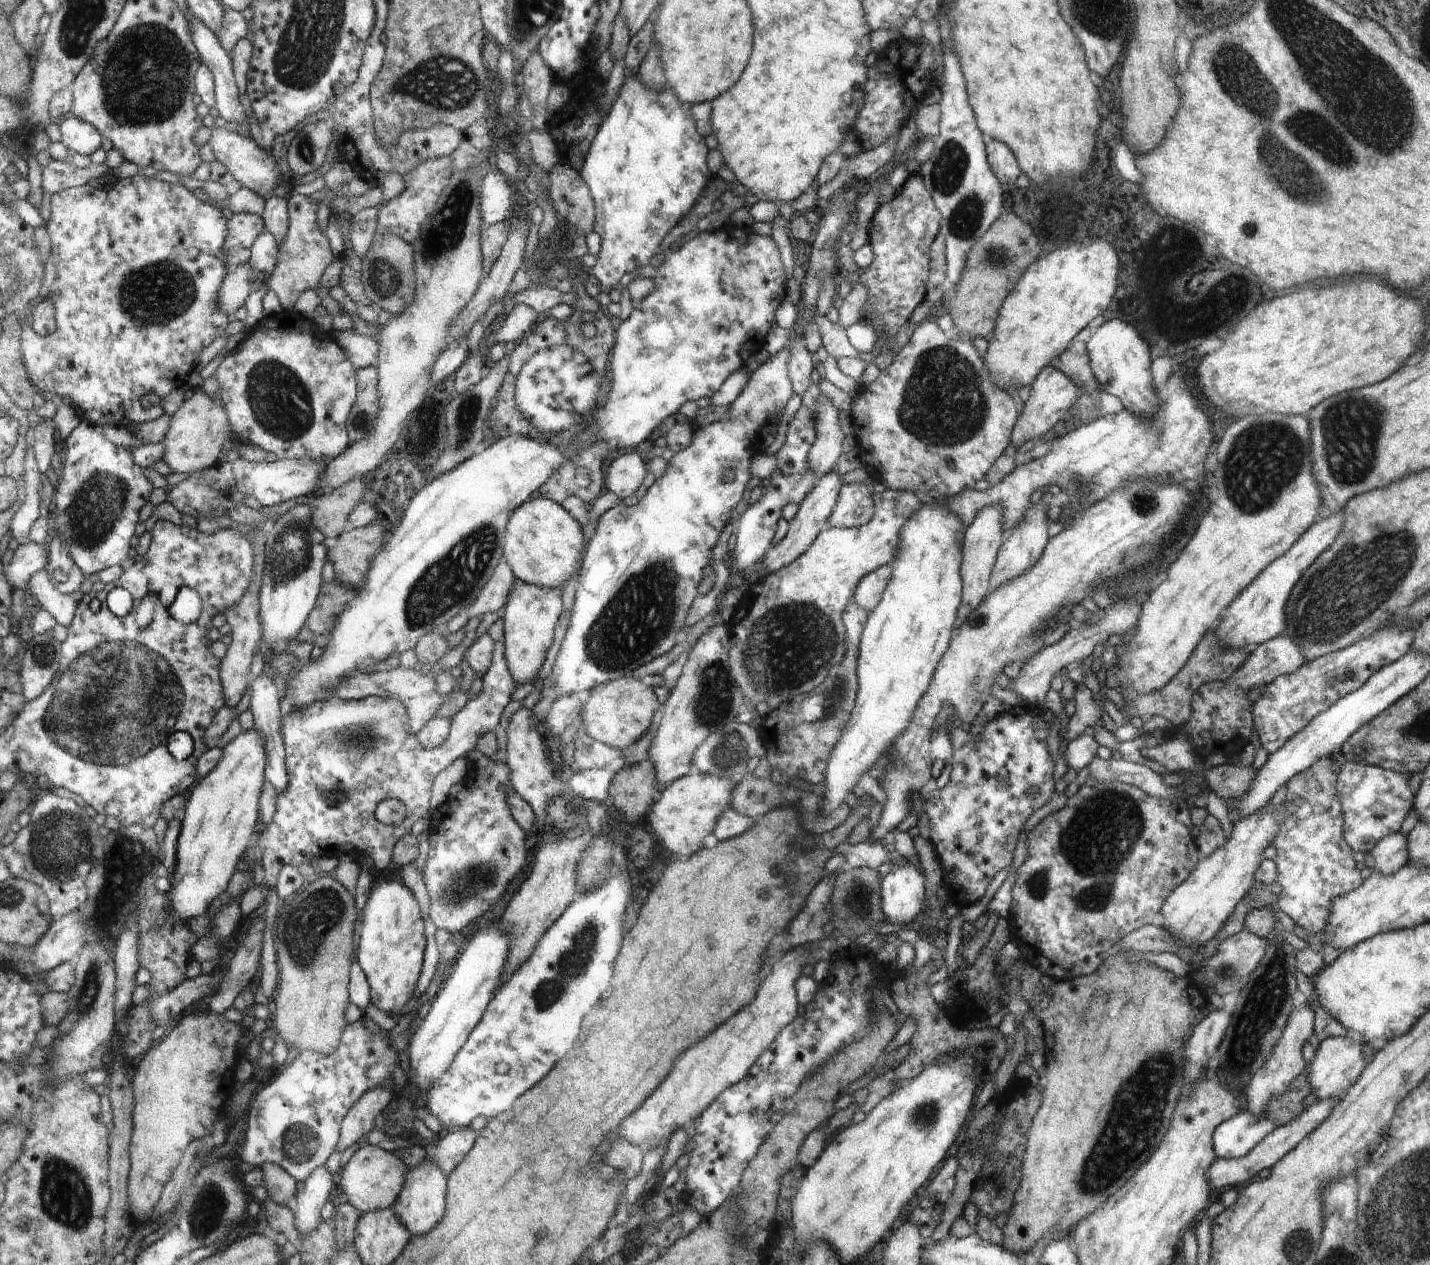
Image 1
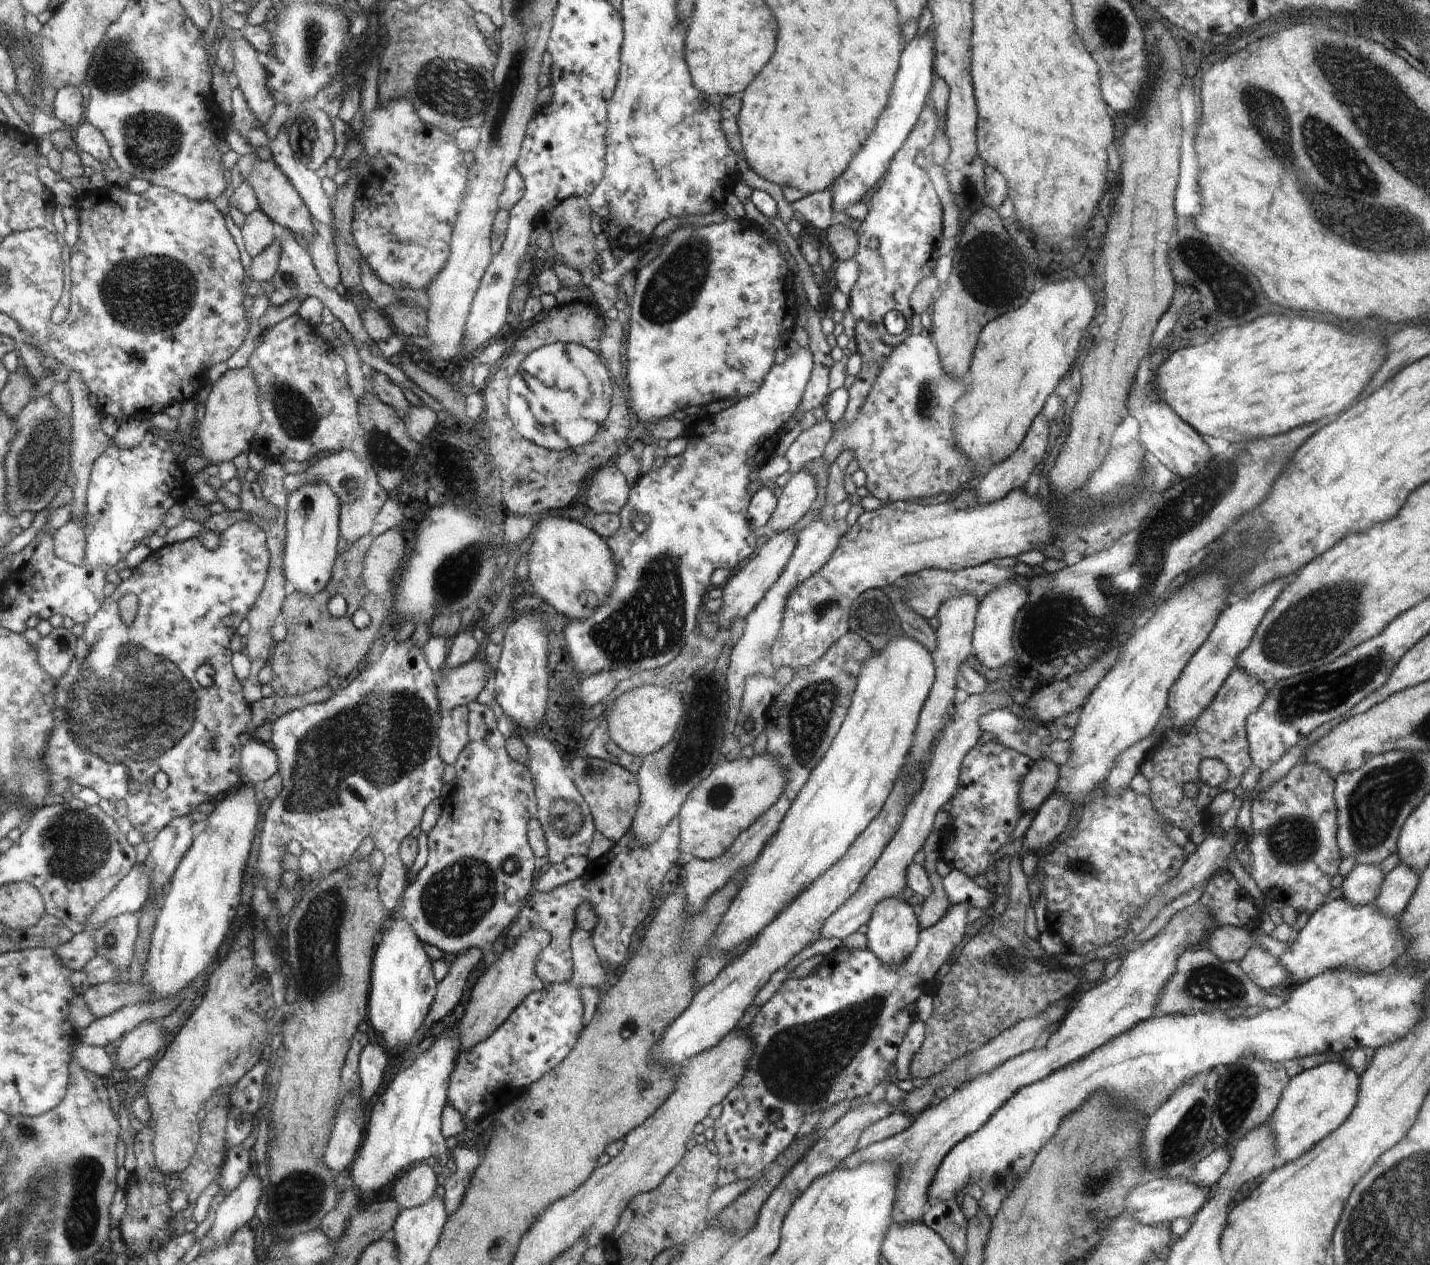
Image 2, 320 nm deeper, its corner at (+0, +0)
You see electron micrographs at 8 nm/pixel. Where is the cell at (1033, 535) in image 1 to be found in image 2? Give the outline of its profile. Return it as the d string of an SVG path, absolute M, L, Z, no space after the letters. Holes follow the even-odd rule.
M1009 583L991 590L986 597L979 602L977 610L977 625L974 629L974 656L986 668L998 670L1002 664L1012 660L1014 650L1010 644L1012 638L1012 618L1020 610L1020 606L1026 604L1027 592L1018 585Z

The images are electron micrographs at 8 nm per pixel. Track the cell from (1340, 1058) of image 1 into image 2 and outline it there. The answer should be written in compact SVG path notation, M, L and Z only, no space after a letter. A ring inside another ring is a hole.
M1326 1062L1304 1069L1289 1079L1269 1120L1275 1134L1275 1152L1287 1163L1298 1161L1350 1116L1358 1098L1360 1076L1344 1062Z

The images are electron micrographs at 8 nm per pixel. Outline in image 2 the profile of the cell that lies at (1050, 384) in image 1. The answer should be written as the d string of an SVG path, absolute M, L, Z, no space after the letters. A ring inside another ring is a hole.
M1042 413L1032 424L1024 442L1021 446L1004 462L1002 465L995 467L990 473L986 473L978 482L972 483L971 487L975 488L979 503L993 503L994 501L1002 500L1009 492L1024 488L1028 478L1036 465L1044 460L1046 448L1048 448L1049 425L1048 420Z

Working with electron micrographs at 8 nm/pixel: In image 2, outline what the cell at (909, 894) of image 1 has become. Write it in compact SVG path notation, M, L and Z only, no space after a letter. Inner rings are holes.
M891 898L878 904L873 918L868 922L867 949L874 952L882 964L900 966L915 952L918 945L920 925L912 908L899 898Z

